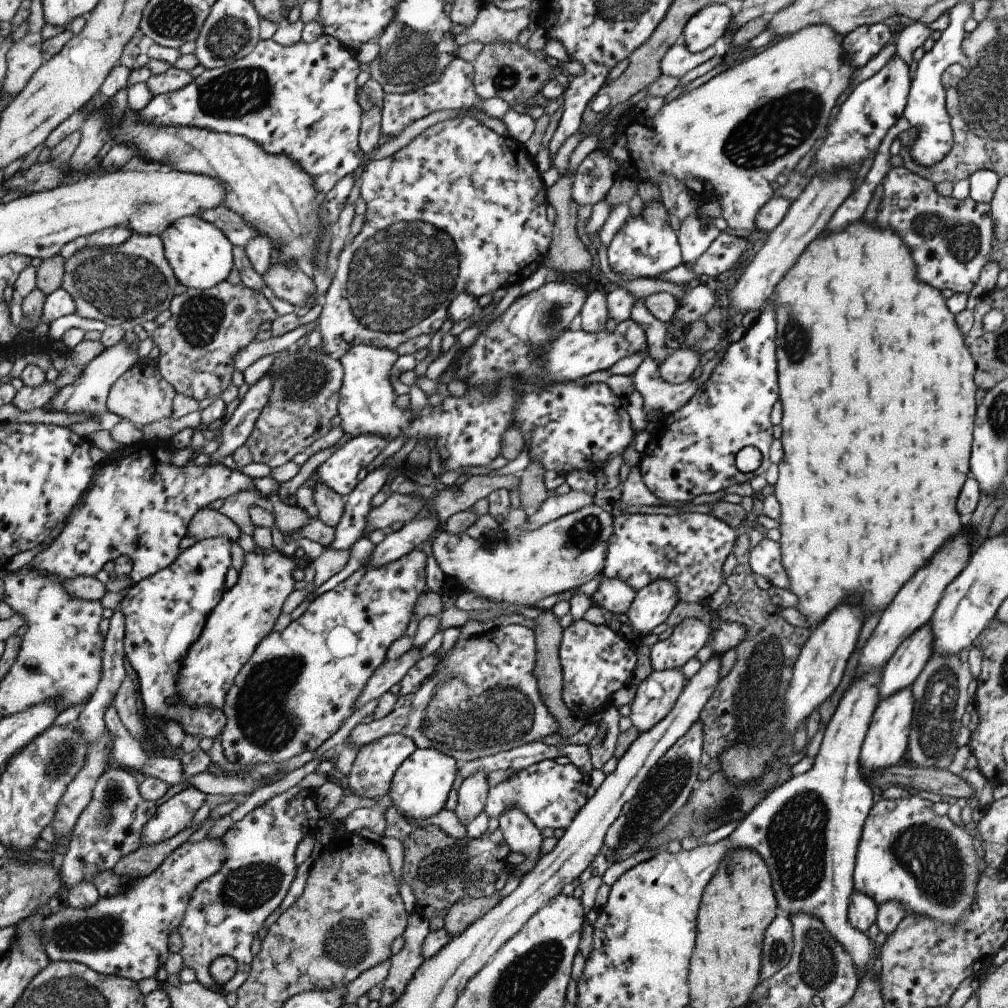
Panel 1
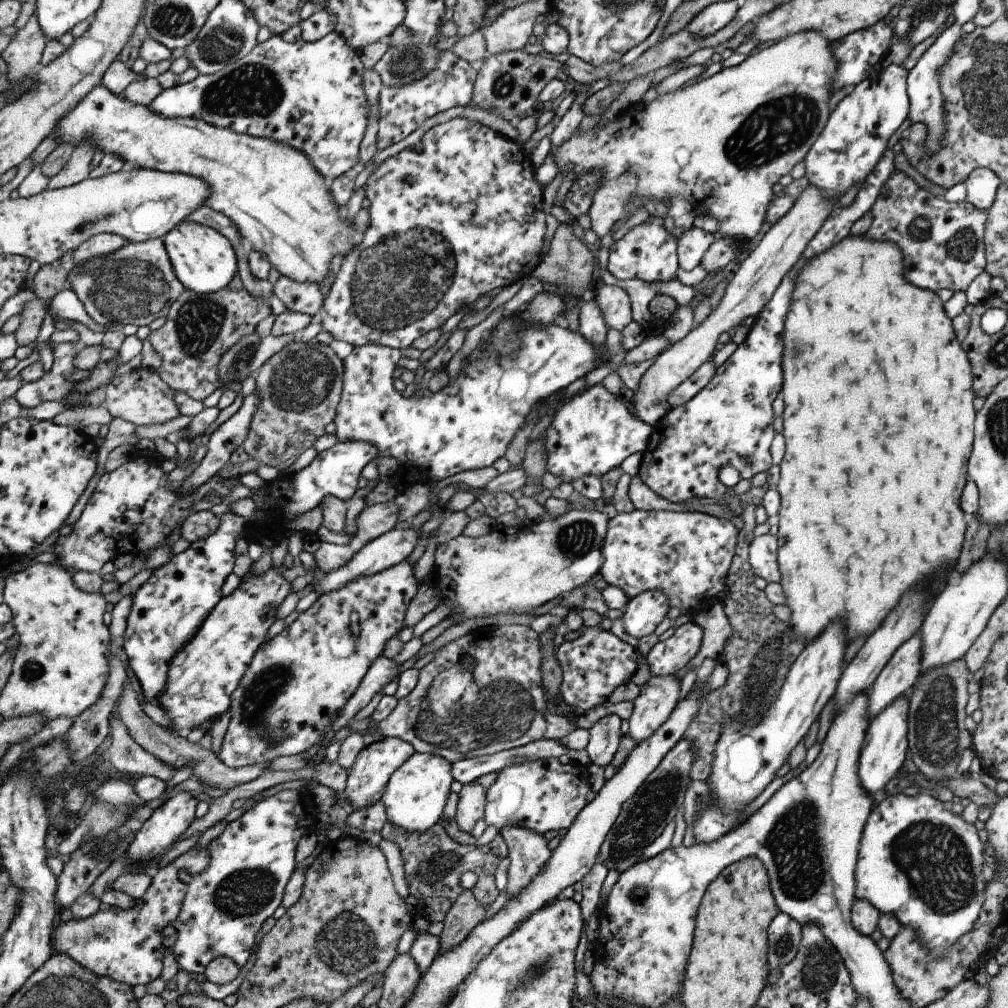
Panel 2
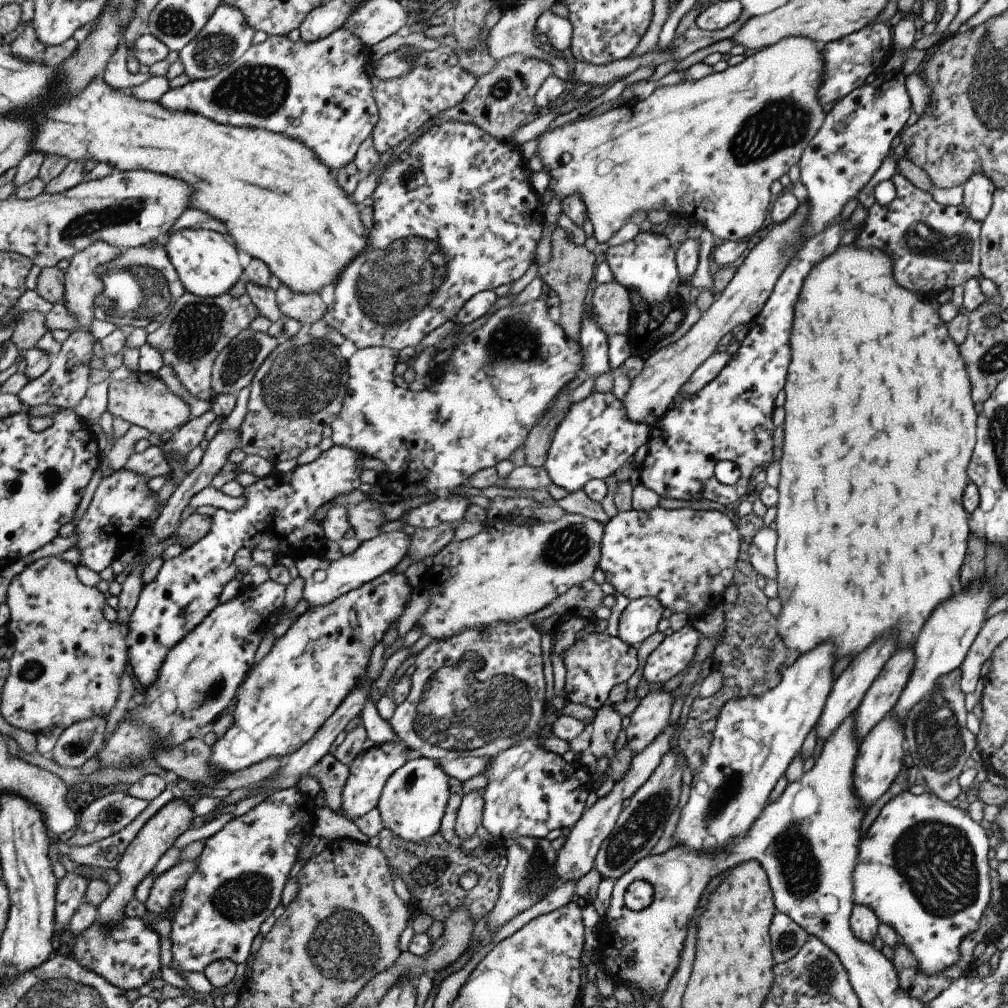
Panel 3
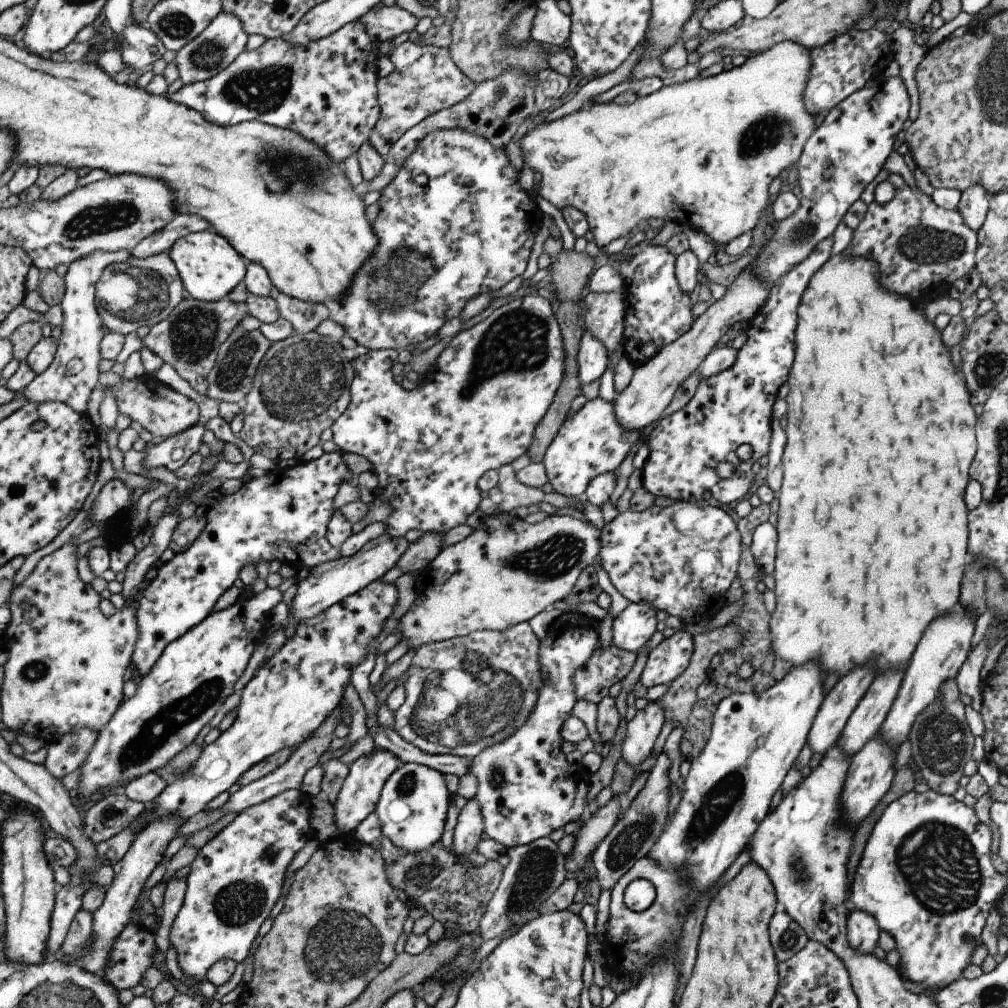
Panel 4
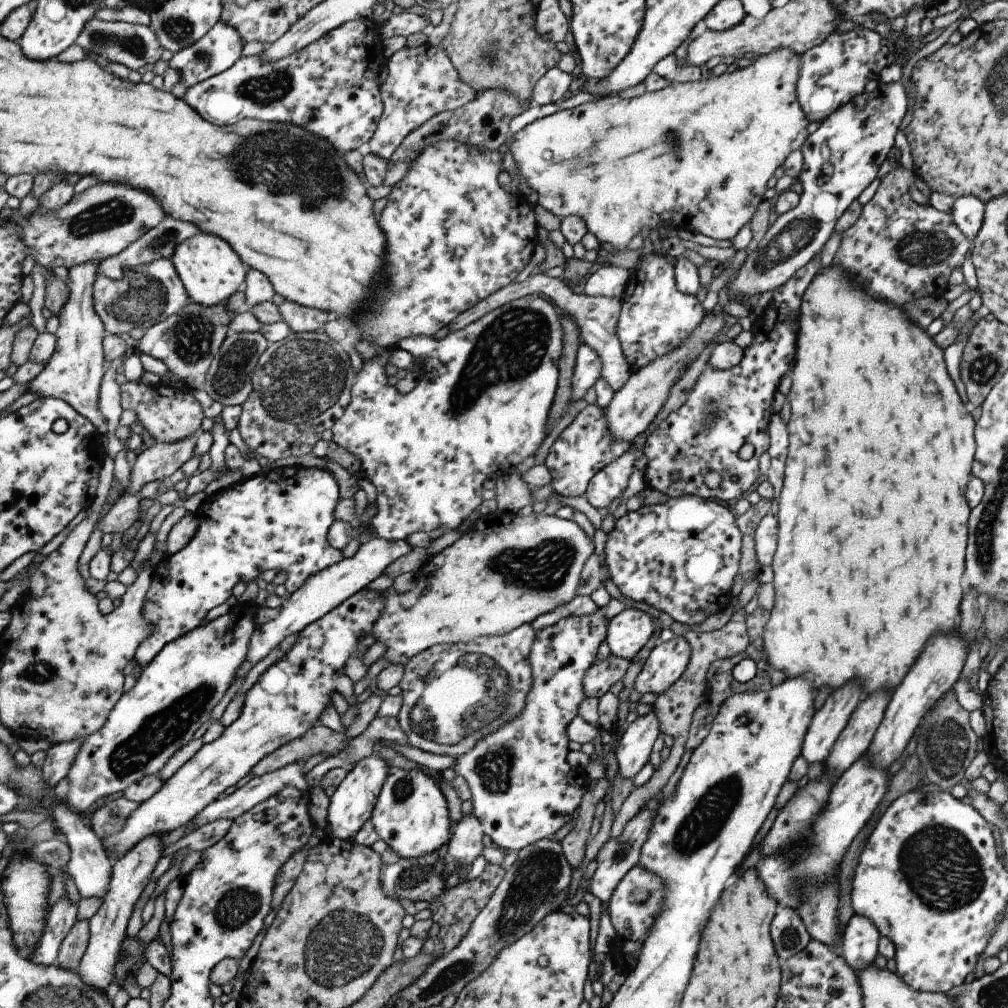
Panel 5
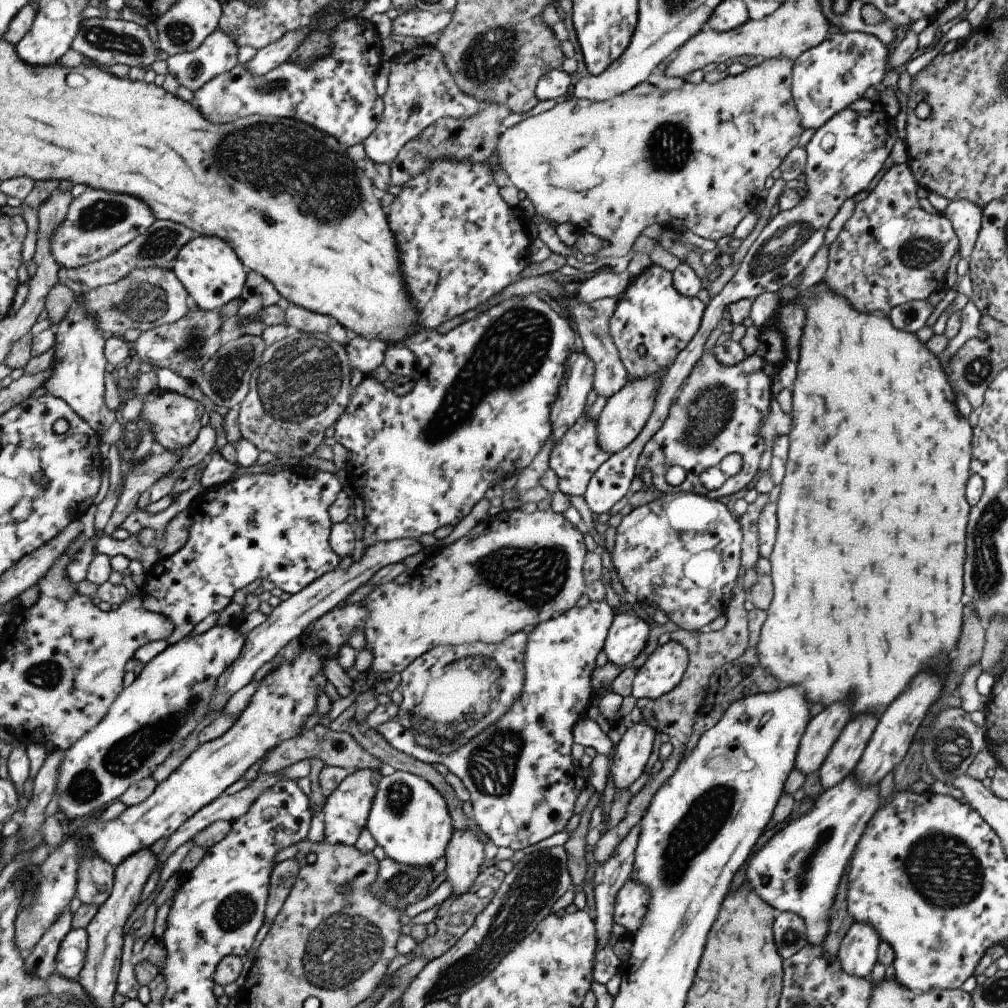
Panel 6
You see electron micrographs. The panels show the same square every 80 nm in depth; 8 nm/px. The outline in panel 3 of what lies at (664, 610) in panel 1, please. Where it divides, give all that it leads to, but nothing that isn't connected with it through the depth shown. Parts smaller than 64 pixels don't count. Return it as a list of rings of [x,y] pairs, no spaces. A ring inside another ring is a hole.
[[[641,597],[628,602],[618,619],[619,640],[627,646],[637,646],[657,630],[664,606],[653,597]]]

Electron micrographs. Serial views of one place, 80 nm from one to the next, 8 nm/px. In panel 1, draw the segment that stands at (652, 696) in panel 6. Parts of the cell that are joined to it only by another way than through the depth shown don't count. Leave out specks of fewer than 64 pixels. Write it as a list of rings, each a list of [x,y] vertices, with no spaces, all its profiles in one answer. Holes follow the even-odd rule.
[[[683,619],[668,638],[657,641],[649,647],[650,663],[653,671],[670,668],[681,669],[681,666],[697,654],[710,638],[710,627],[704,619]]]

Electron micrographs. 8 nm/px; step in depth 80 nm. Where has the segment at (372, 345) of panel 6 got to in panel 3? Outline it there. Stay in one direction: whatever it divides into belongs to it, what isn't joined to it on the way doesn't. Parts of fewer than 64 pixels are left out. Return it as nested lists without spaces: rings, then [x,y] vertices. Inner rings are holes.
[[[535,299],[523,305],[507,305],[494,312],[485,324],[456,346],[445,364],[442,378],[432,382],[427,389],[411,391],[395,384],[393,370],[400,361],[399,351],[389,347],[358,349],[348,359],[348,393],[340,415],[331,426],[331,438],[335,445],[358,450],[385,464],[387,474],[383,478],[378,476],[377,484],[391,497],[393,504],[433,493],[435,499],[411,510],[404,516],[403,523],[432,529],[446,522],[457,526],[464,520],[463,516],[472,503],[467,497],[451,492],[455,492],[457,486],[468,486],[469,476],[507,459],[513,450],[525,442],[537,416],[581,369],[582,348],[549,319],[545,302]]]

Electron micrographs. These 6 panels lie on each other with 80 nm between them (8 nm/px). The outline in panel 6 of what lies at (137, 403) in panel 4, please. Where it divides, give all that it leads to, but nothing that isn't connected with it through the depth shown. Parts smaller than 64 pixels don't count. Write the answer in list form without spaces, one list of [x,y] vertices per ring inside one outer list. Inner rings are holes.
[[[157,389],[145,396],[140,417],[153,428],[153,434],[165,449],[171,452],[184,452],[197,440],[202,430],[201,420],[206,408],[202,402],[175,392]]]

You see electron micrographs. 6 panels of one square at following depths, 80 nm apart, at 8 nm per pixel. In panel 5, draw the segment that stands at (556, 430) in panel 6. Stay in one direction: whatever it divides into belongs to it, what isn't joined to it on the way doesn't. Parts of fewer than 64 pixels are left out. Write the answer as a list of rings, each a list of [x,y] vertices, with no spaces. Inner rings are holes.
[[[582,343],[576,350],[574,370],[571,375],[571,401],[582,398],[584,392],[600,378],[601,363],[591,347]]]

